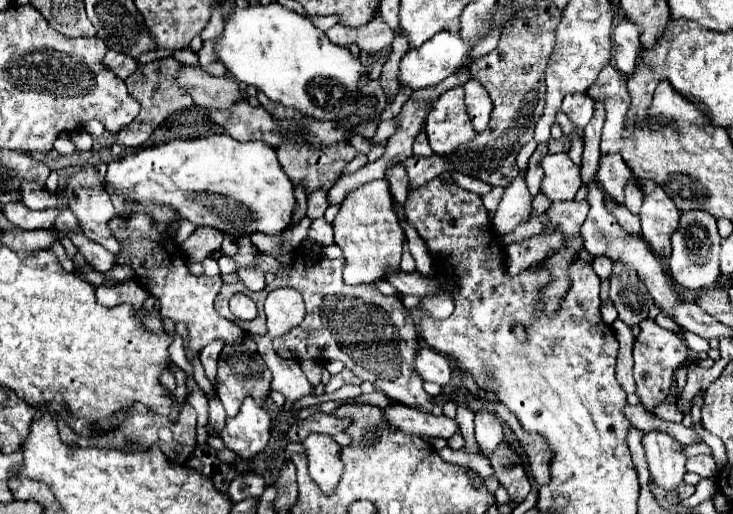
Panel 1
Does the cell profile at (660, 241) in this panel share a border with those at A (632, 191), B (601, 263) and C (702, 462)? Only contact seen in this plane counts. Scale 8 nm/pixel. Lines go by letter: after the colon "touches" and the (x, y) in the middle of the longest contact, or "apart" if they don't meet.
A: touches (641, 204)
B: apart
C: apart

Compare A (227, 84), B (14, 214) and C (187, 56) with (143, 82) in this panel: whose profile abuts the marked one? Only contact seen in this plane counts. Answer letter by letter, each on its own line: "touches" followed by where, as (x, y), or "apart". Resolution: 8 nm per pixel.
A: touches (181, 87)
B: apart
C: touches (177, 61)

